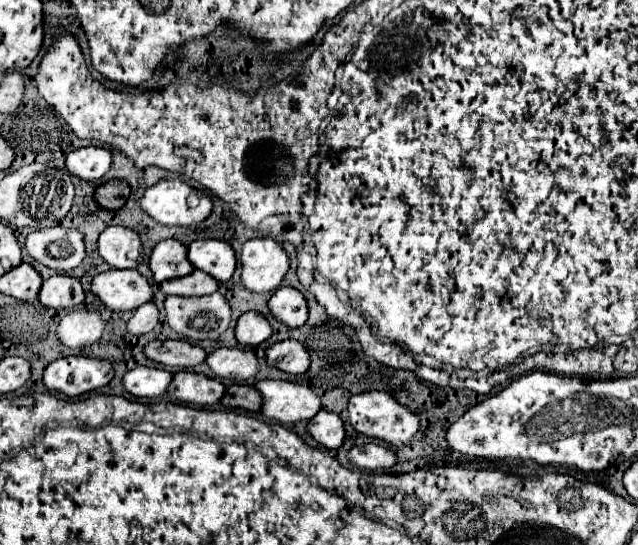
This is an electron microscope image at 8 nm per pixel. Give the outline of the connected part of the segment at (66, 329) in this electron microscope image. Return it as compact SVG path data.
M77 309L67 313L59 323L59 341L67 347L87 347L101 339L105 331L105 321L101 311Z

